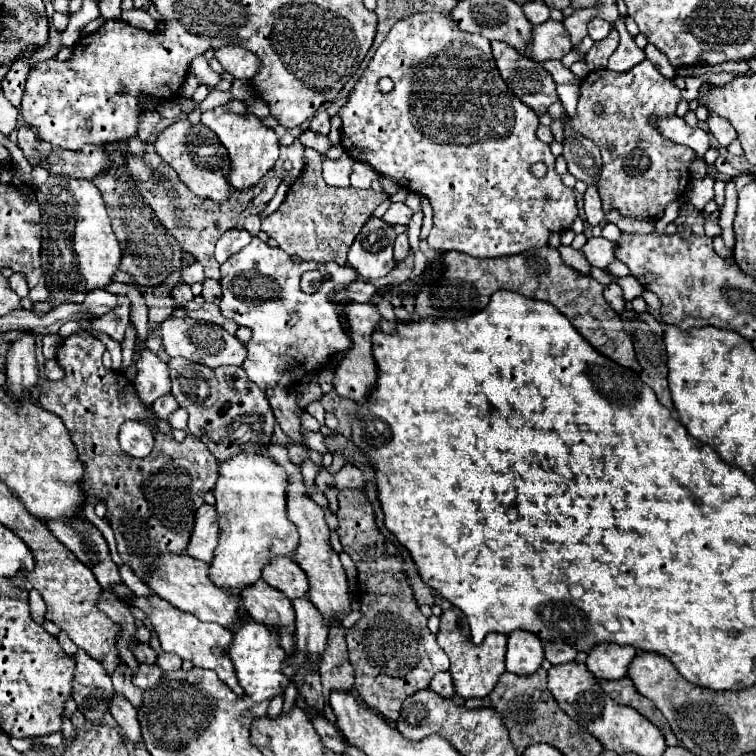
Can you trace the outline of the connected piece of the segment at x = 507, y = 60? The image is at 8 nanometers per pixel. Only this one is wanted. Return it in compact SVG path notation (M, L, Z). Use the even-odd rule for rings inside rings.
M497 40L491 42L491 50L501 78L521 102L537 114L545 114L557 102L555 82L539 62L523 58L515 48Z

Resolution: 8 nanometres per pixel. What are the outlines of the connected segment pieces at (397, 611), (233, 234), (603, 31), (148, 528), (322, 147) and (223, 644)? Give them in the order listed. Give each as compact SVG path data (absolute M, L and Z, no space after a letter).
M343 490L339 494L337 520L337 534L343 550L357 566L363 614L363 618L359 618L345 636L349 660L355 668L353 688L369 708L377 710L387 720L397 720L403 700L429 688L429 682L437 672L449 670L449 658L439 648L437 638L429 632L427 618L417 608L413 590L403 574L403 558L377 530L373 508L363 490Z
M241 226L225 232L219 240L217 240L217 248L215 248L215 260L219 264L223 264L229 256L233 256L235 252L239 252L241 248L245 248L251 242L251 234L247 230L243 230Z
M593 18L593 20L589 22L589 36L591 36L595 42L607 38L611 30L613 30L613 26L611 26L609 22L601 20L601 18Z
M79 332L71 334L63 340L63 344L57 350L57 364L63 368L65 378L59 382L43 382L41 384L41 398L39 404L43 410L59 416L71 436L71 442L77 450L79 462L85 468L85 474L81 478L81 488L87 498L93 498L97 502L107 504L107 522L115 532L117 540L117 552L133 568L133 572L139 578L147 578L149 570L153 566L153 560L159 552L185 552L195 520L197 508L203 504L203 494L213 490L217 482L217 460L215 456L205 448L205 444L197 438L187 434L183 442L173 440L169 434L163 434L153 426L155 432L155 446L153 452L139 460L127 456L117 442L119 424L127 420L147 420L147 410L143 402L139 400L135 386L131 380L117 370L107 370L101 362L101 356L105 352L105 346L101 340L93 336L79 336Z
M303 130L303 132L299 134L299 142L301 142L303 146L307 146L307 148L317 150L317 152L327 152L329 146L331 146L331 142L327 140L327 136L317 134L317 132L311 132L311 130Z
M151 594L151 596L147 596L147 598L129 598L129 604L135 606L135 608L141 608L141 610L149 616L149 620L151 620L151 624L153 624L157 636L159 636L159 642L161 642L163 652L179 654L183 660L191 660L197 668L209 668L209 670L217 672L217 676L219 676L219 678L221 678L221 680L223 680L223 682L225 682L237 696L243 696L243 688L241 688L239 682L237 682L237 674L235 674L235 668L233 668L233 662L229 660L229 656L215 656L215 654L213 654L213 648L215 648L215 646L219 646L219 648L227 648L227 646L231 644L231 630L229 630L229 628L223 628L223 626L219 626L219 624L201 622L201 620L197 620L197 618L191 616L191 614L179 612L179 610L175 610L167 600L155 596L155 594Z

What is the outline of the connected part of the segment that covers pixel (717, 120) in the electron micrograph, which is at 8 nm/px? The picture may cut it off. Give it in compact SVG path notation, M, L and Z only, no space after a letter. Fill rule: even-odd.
M711 114L709 116L707 126L709 126L711 134L715 136L715 140L719 142L719 146L723 146L723 148L727 148L737 138L737 132L731 126L731 122L725 120L725 118L721 118L721 116L717 116L717 114Z

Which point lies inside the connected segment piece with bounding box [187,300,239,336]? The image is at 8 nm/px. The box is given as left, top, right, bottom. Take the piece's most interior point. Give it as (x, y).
(201, 310)

